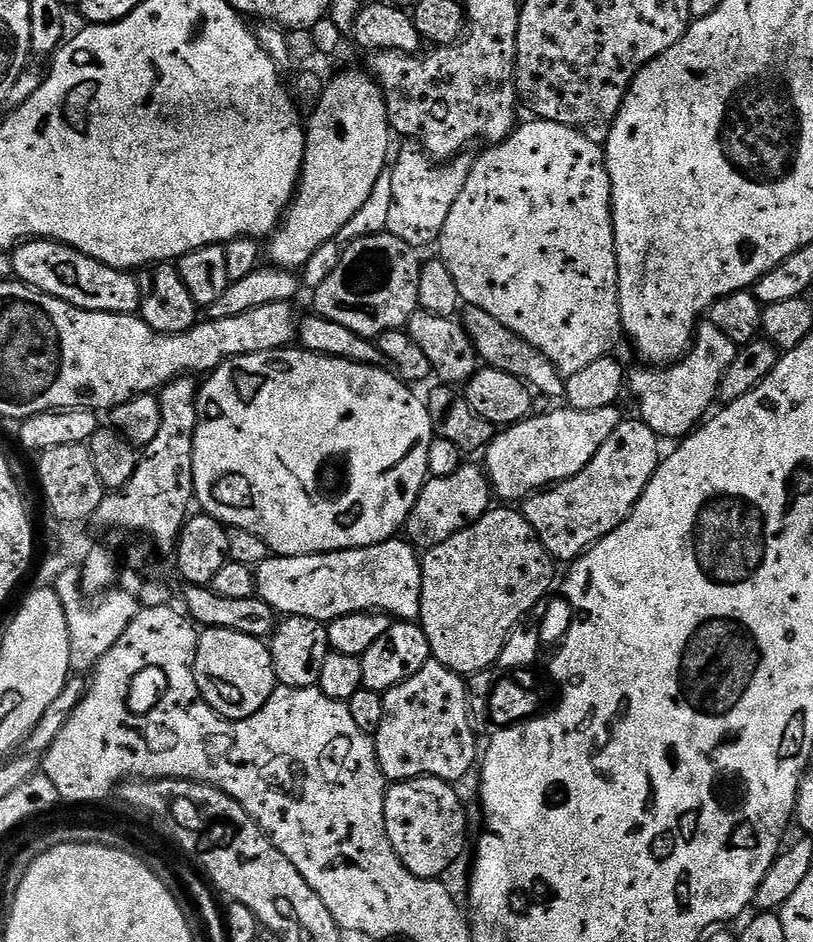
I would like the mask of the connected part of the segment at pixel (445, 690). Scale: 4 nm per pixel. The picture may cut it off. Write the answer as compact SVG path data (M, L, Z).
M430 659L414 678L406 678L406 682L383 693L383 697L382 726L374 734L374 743L385 781L433 776L455 782L473 771L478 760L478 733L470 722L465 677Z

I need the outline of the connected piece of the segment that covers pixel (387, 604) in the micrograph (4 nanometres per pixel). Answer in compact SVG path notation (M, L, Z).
M393 538L369 548L351 548L345 552L321 552L319 556L273 555L254 569L256 595L284 618L301 616L331 622L359 612L379 612L400 622L416 622L420 619L421 563L417 549L404 538Z

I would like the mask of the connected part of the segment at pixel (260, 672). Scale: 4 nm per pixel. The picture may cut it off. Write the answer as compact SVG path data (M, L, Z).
M206 628L196 642L192 673L201 700L225 720L245 720L254 715L278 686L269 645L263 639L238 634L234 630Z

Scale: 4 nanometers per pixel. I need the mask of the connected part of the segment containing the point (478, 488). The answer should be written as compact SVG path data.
M465 463L446 478L431 477L418 494L414 510L408 515L407 539L420 550L438 546L446 542L446 538L458 534L458 530L470 526L487 514L493 500L493 488L483 467L475 468Z

